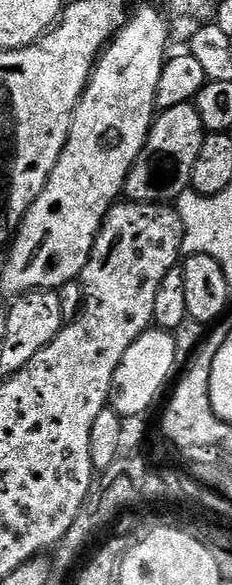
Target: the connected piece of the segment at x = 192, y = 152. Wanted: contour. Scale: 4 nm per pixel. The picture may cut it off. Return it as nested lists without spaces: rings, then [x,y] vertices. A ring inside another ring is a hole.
[[[180,103],[180,107],[168,107],[155,116],[146,136],[144,147],[130,168],[126,180],[125,196],[132,201],[143,201],[153,205],[177,202],[180,195],[190,189],[192,170],[196,167],[196,155],[204,147],[206,128],[193,103]]]

